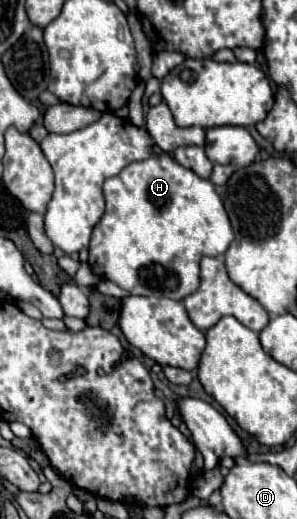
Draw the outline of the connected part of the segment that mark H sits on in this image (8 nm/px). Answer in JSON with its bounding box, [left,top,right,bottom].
[88,152,234,300]

